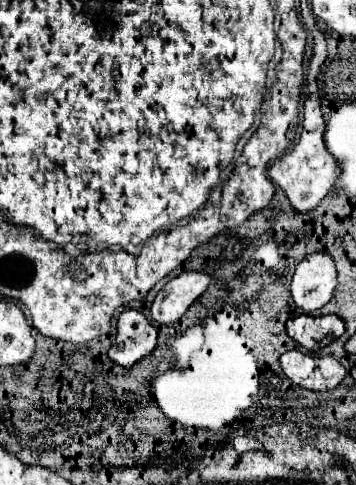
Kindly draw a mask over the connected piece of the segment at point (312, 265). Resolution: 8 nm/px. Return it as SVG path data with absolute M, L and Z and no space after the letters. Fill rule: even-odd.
M312 253L298 263L290 291L294 303L306 313L312 313L332 299L334 287L336 287L334 259L326 253Z

